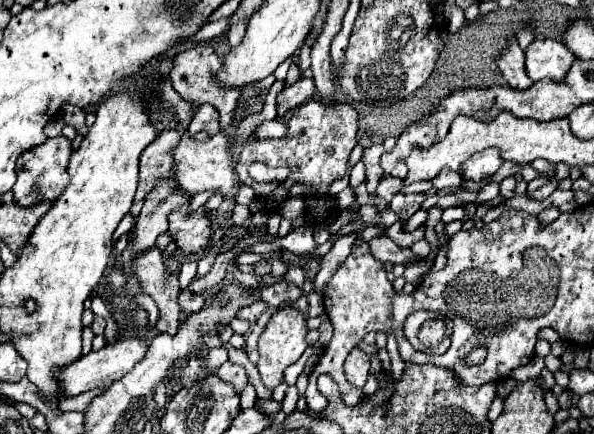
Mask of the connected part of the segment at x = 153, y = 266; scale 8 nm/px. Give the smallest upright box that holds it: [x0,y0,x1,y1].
[132,246,180,336]

